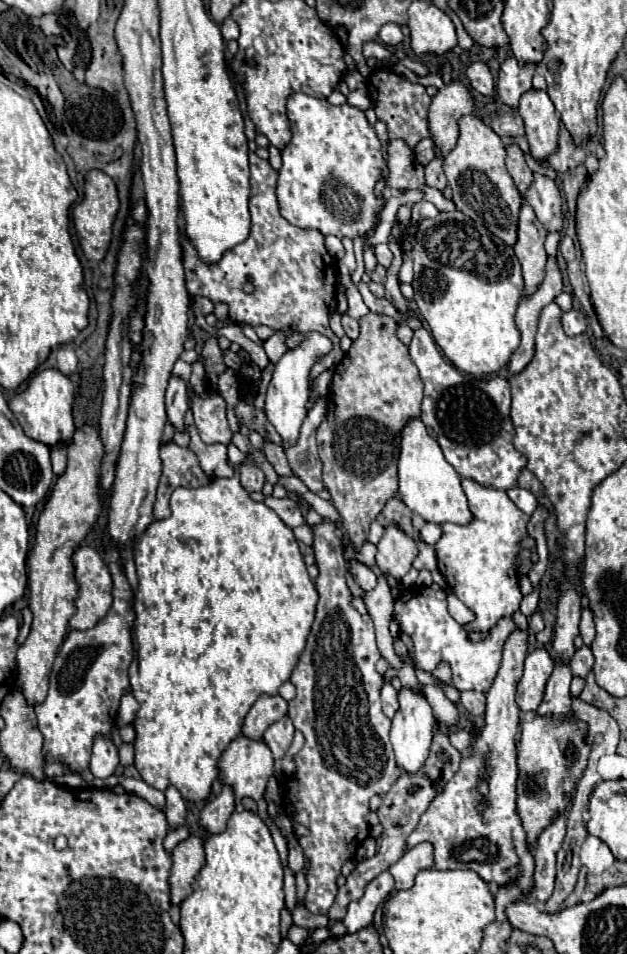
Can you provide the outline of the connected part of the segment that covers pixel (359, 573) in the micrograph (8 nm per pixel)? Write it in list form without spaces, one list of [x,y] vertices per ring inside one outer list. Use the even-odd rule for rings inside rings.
[[[351,559],[351,573],[355,583],[365,591],[371,591],[377,585],[377,575],[367,565],[359,563],[357,559]]]

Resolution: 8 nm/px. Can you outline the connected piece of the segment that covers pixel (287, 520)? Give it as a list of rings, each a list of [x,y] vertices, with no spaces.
[[[267,497],[263,503],[265,503],[267,507],[271,507],[271,509],[281,517],[281,521],[283,521],[285,525],[289,525],[289,527],[297,527],[297,525],[303,525],[303,523],[305,523],[305,519],[303,519],[303,515],[301,515],[301,511],[299,511],[299,505],[297,505],[295,501],[289,501],[287,497],[285,497],[285,499]]]

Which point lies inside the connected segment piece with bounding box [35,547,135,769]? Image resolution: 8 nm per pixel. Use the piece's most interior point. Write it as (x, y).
(89, 675)

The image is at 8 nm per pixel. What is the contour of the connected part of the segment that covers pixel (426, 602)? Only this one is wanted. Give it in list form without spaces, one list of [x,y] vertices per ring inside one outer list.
[[[415,587],[403,591],[395,601],[395,613],[393,619],[399,623],[399,627],[411,635],[415,645],[415,657],[417,665],[423,671],[433,671],[433,665],[439,665],[441,661],[449,663],[453,673],[453,687],[459,691],[475,689],[475,691],[487,691],[495,679],[495,673],[501,663],[501,651],[503,643],[509,637],[509,633],[515,629],[515,623],[511,619],[501,619],[485,637],[481,643],[473,643],[469,639],[469,633],[459,625],[447,611],[447,599],[445,591],[431,589],[431,587]]]

